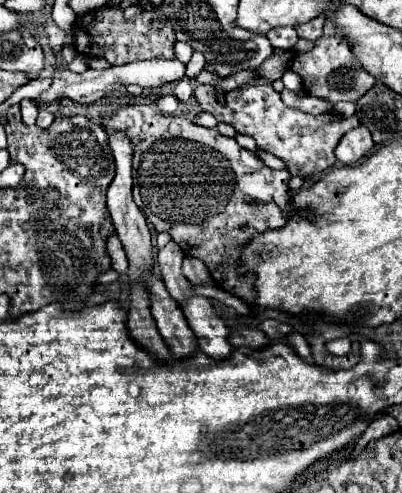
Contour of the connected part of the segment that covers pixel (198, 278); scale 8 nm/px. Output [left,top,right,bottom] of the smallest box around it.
[182,257,212,285]

